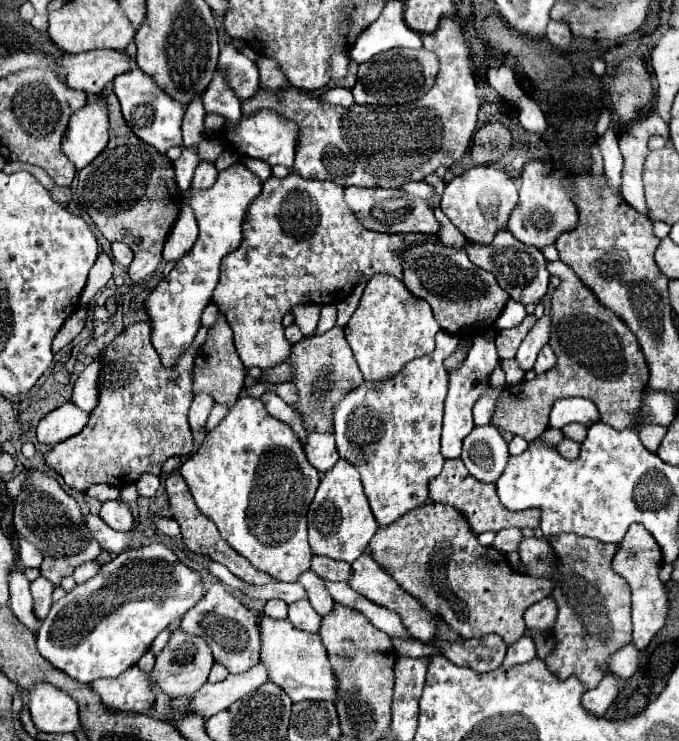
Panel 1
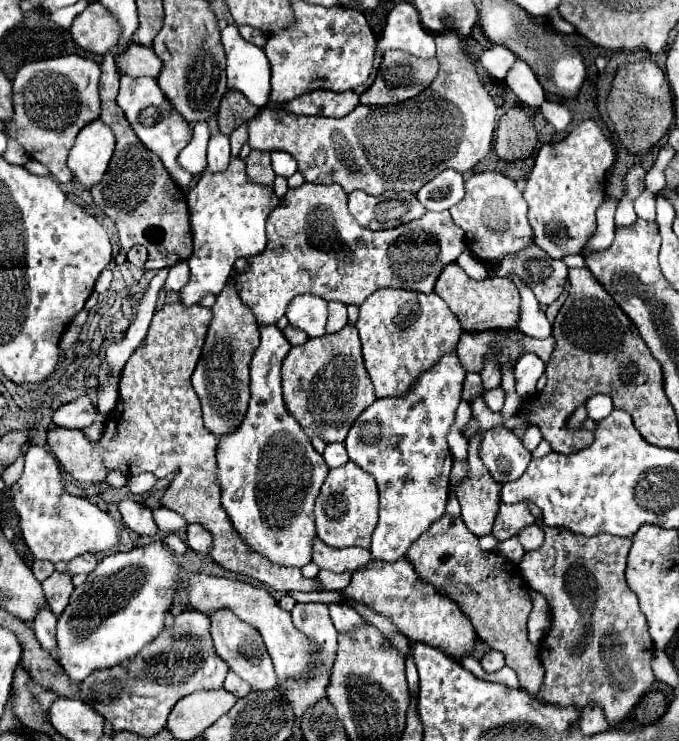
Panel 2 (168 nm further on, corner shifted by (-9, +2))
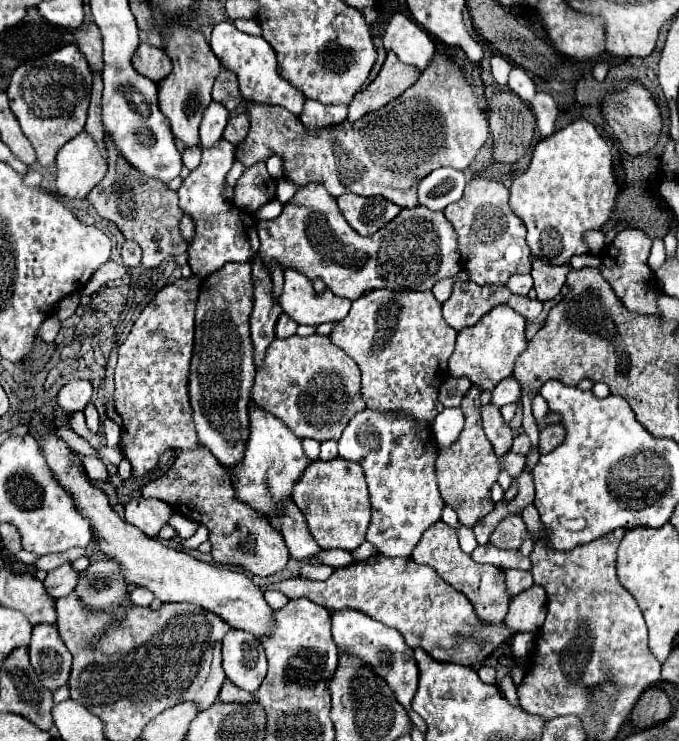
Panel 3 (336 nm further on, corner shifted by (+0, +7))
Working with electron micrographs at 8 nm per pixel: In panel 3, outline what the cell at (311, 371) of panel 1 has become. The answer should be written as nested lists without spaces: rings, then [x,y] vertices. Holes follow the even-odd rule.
[[[312,334],[312,336],[306,336],[306,338],[302,338],[302,336],[290,336],[290,338],[284,338],[284,340],[276,338],[276,340],[270,344],[268,352],[266,352],[266,358],[264,358],[262,368],[258,368],[258,372],[256,372],[256,382],[254,382],[254,388],[252,388],[252,400],[254,400],[256,404],[260,404],[264,410],[268,410],[270,414],[278,416],[298,438],[314,438],[314,440],[318,440],[318,442],[338,440],[340,434],[342,434],[342,430],[344,430],[346,424],[350,422],[350,418],[352,418],[356,412],[360,412],[360,410],[366,408],[366,402],[364,402],[364,398],[362,398],[362,392],[360,392],[360,372],[358,372],[358,366],[354,364],[354,360],[352,360],[344,350],[336,348],[336,346],[330,342],[328,336],[320,336],[320,334]]]

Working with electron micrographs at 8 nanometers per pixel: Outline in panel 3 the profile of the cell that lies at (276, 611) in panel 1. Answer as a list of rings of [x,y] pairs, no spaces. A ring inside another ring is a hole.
[[[266,590],[266,592],[264,592],[264,598],[266,598],[266,602],[268,602],[274,610],[284,608],[286,602],[288,602],[288,598],[286,598],[282,592],[272,592],[272,590]]]

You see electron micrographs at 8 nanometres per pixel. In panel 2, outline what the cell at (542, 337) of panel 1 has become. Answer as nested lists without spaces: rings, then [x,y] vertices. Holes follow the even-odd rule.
[[[525,353],[515,365],[515,389],[519,397],[531,397],[535,393],[537,379],[543,375],[545,363],[531,353]]]

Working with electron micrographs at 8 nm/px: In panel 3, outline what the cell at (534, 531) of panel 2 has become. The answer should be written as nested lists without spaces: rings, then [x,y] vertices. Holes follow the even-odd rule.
[[[520,515],[506,517],[490,536],[490,542],[502,550],[518,550],[527,533],[526,525]]]

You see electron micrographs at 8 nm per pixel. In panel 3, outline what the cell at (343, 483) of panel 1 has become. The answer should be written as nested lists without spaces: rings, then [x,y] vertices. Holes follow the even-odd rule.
[[[342,458],[330,462],[314,460],[294,488],[294,504],[302,510],[314,540],[324,550],[354,550],[364,542],[370,524],[370,500],[362,466]]]

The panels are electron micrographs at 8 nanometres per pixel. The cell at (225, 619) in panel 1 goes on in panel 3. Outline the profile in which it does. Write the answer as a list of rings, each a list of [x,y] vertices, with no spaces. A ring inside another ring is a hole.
[[[230,630],[222,638],[222,660],[228,680],[246,692],[256,692],[267,674],[268,662],[262,644],[250,632]]]

